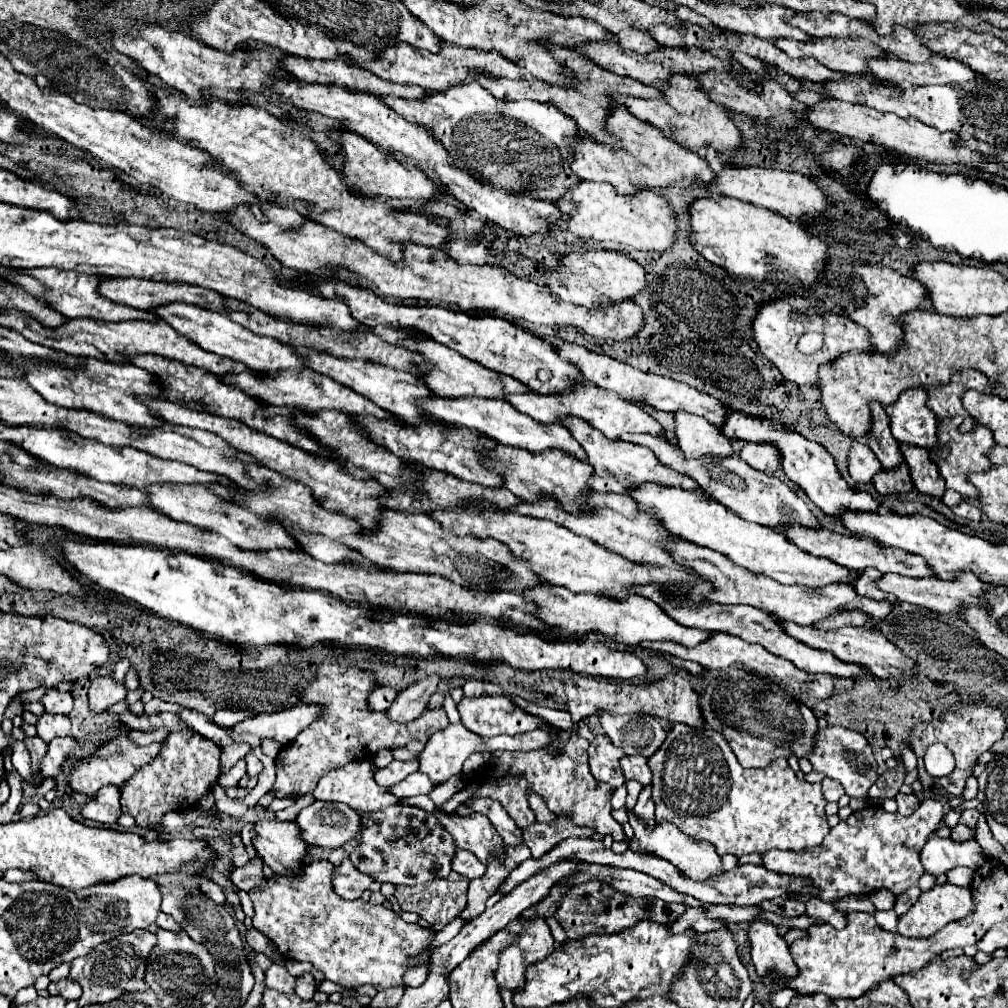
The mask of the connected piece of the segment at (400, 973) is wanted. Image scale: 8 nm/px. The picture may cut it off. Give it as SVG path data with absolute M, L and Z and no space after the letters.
M318 860L304 864L302 872L298 874L299 877L280 876L276 878L276 882L266 882L264 886L250 890L248 896L256 912L256 916L252 918L254 928L262 932L266 938L270 938L284 958L306 960L314 964L314 968L322 972L328 980L344 988L356 988L362 984L370 984L376 990L404 986L404 974L410 968L420 966L420 964L410 966L408 960L426 952L438 932L424 928L420 924L408 924L398 914L394 914L384 906L370 906L364 904L362 900L344 900L332 888L332 874L334 864L330 864L328 860Z

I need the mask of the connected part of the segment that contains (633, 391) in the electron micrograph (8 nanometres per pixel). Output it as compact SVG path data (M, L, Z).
M560 342L558 344L558 352L560 358L576 364L582 374L594 382L596 386L602 386L604 390L614 390L622 400L636 400L648 406L654 406L658 410L664 412L678 412L678 410L686 410L690 414L698 414L702 418L706 418L710 424L714 426L722 426L724 424L724 414L726 414L726 406L722 406L716 398L698 392L696 388L684 384L684 382L676 382L672 378L664 378L664 376L656 376L656 374L646 374L638 368L628 366L626 362L618 362L610 356L600 356L596 352L590 352L578 344L568 344L568 342Z

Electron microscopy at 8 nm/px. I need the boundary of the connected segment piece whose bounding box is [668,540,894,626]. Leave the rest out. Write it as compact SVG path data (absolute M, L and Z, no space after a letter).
M672 542L668 546L668 550L672 552L674 560L690 566L694 570L698 570L698 574L706 580L710 580L716 590L708 596L710 602L724 605L748 605L754 608L760 608L768 614L774 614L776 618L800 624L800 626L812 626L820 620L826 620L838 612L844 610L860 610L866 616L874 618L874 620L886 620L888 616L894 614L894 604L888 600L874 600L874 598L866 598L860 596L854 590L854 584L830 584L824 588L804 588L804 586L786 586L780 582L774 582L772 578L766 578L764 574L754 574L750 570L746 570L744 566L736 566L734 562L730 562L730 558L726 558L724 554L718 554L710 548L702 548L702 546L694 546L692 542Z

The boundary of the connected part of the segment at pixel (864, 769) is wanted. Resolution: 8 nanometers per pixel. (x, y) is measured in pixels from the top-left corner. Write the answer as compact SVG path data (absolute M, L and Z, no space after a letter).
M842 726L820 728L818 736L816 736L814 752L810 754L808 760L812 762L814 772L822 772L828 778L838 780L850 798L866 798L870 786L878 778L878 774L876 774L878 766L876 766L872 748L866 742L866 738L860 732L854 732L854 730L848 730Z

